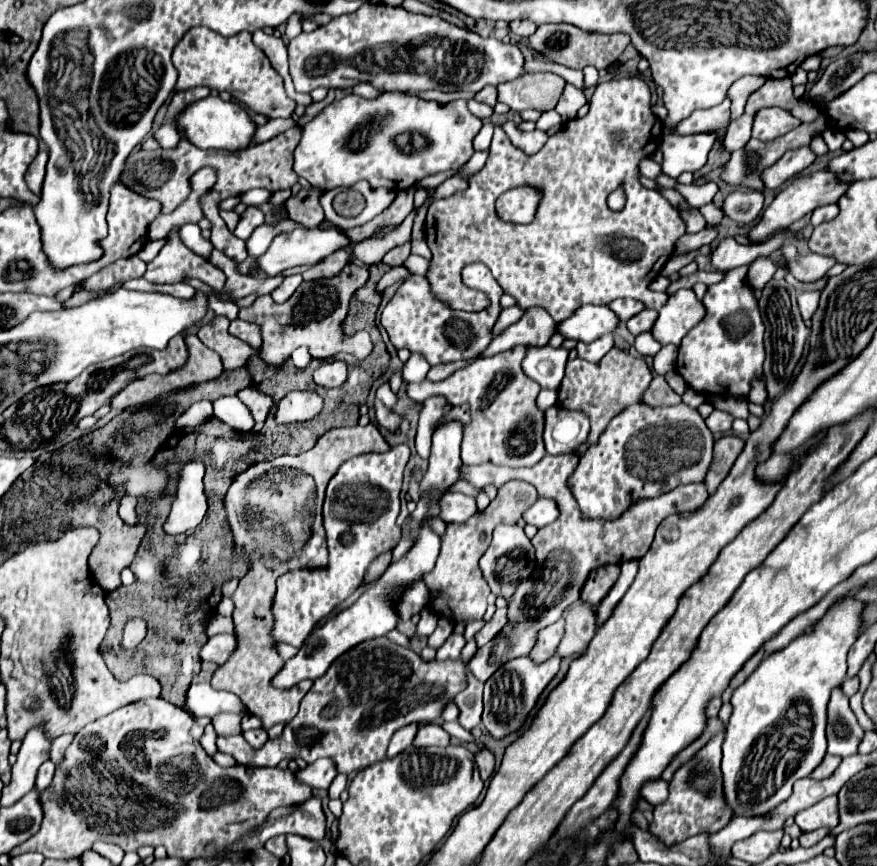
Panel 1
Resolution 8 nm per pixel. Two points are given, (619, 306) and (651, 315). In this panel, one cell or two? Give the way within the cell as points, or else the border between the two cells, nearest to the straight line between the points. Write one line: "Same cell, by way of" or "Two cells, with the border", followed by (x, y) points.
Two cells, with the border (626, 323), (627, 320), (630, 320), (631, 318), (633, 318), (633, 316), (639, 315), (646, 309)

